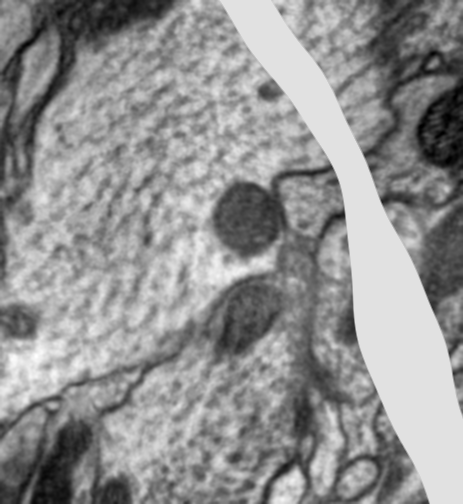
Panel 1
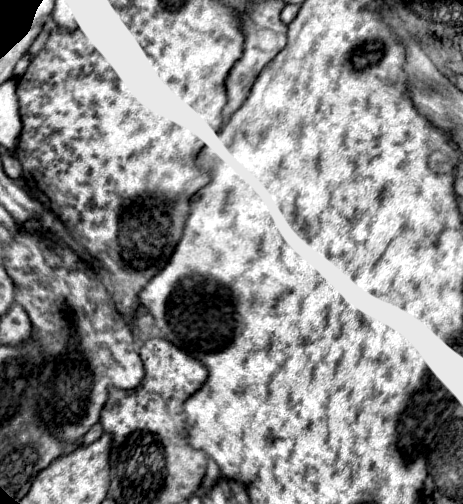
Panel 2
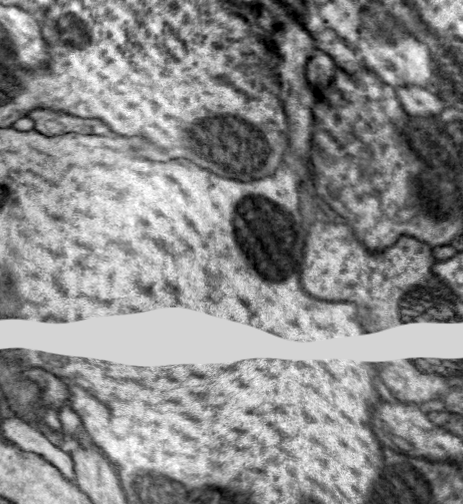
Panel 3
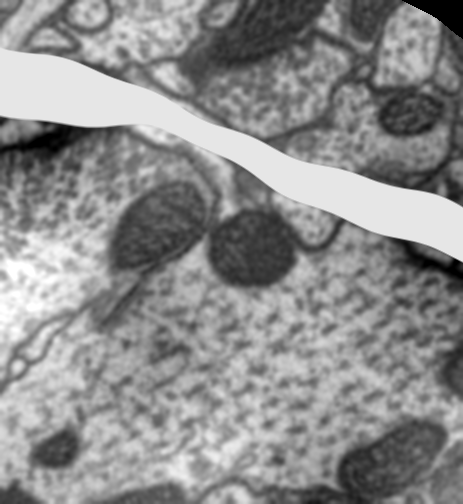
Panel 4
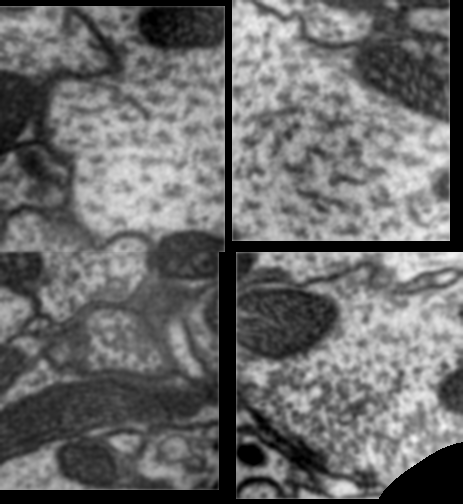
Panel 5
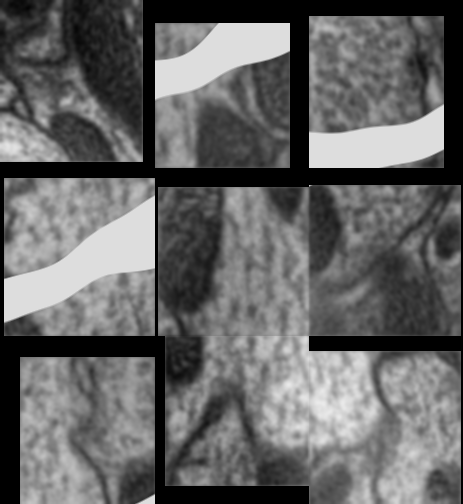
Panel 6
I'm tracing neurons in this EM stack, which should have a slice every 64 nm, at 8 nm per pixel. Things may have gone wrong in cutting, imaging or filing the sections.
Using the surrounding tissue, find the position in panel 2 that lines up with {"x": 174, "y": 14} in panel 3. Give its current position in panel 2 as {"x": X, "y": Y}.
{"x": 63, "y": 94}

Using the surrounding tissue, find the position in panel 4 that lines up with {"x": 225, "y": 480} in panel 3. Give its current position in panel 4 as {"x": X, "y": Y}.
{"x": 397, "y": 424}

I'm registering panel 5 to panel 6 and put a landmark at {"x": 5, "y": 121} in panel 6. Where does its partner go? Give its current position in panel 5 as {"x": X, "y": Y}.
{"x": 25, "y": 306}

